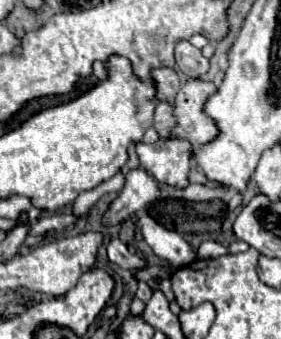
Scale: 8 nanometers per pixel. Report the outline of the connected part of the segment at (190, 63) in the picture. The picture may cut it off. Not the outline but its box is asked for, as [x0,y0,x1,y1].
[176,41,210,77]

